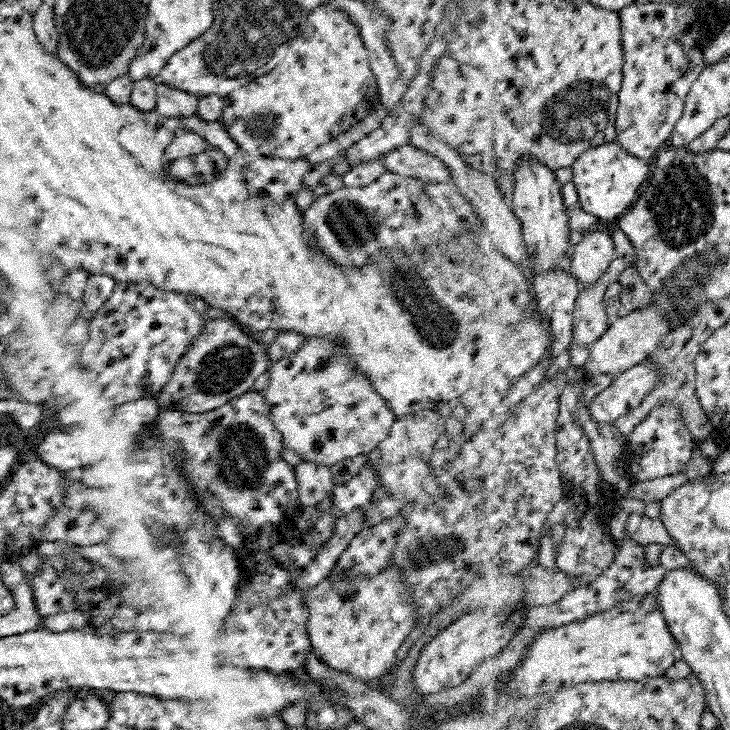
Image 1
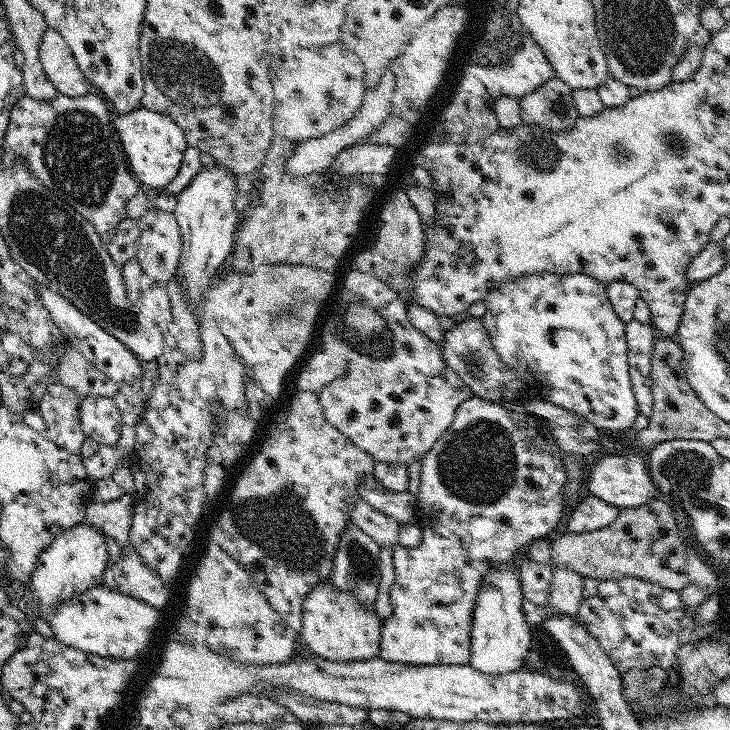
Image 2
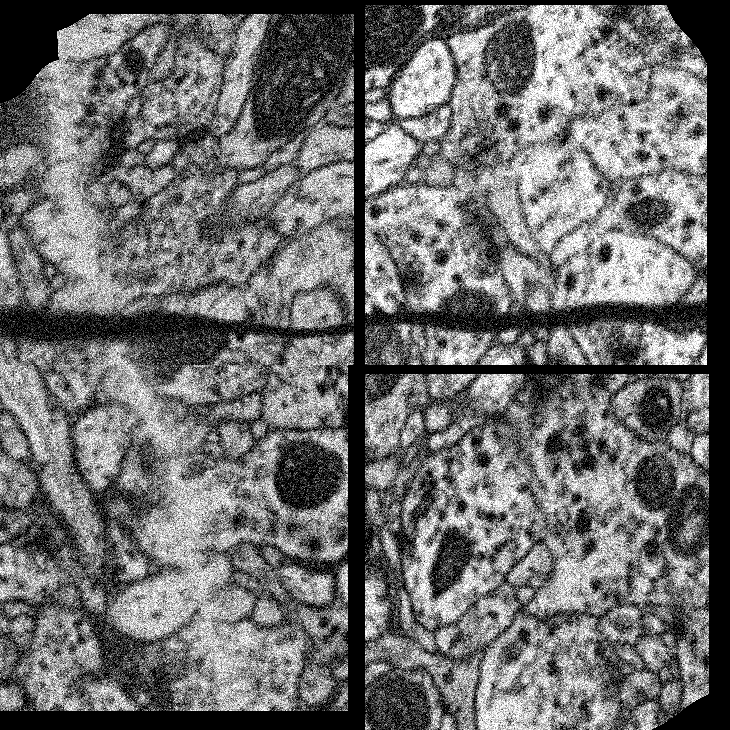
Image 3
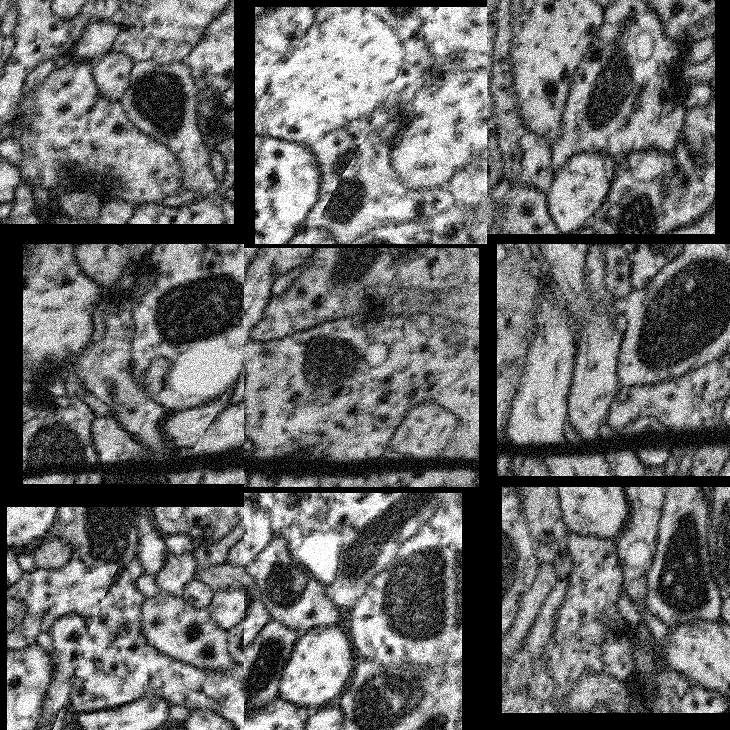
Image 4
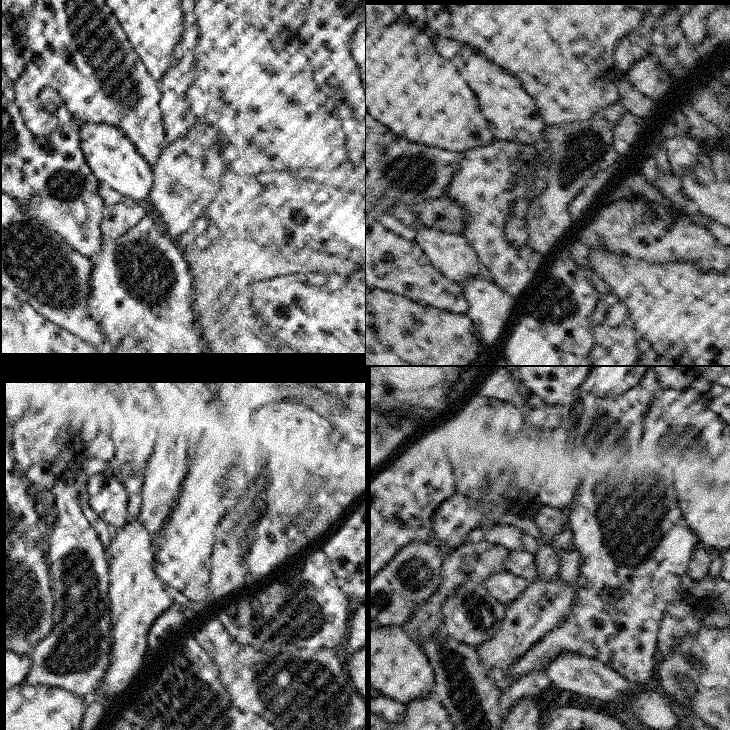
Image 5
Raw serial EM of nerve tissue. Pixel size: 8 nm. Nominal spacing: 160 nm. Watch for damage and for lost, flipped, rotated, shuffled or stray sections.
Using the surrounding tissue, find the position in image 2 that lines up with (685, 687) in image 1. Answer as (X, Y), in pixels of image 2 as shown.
(56, 659)

